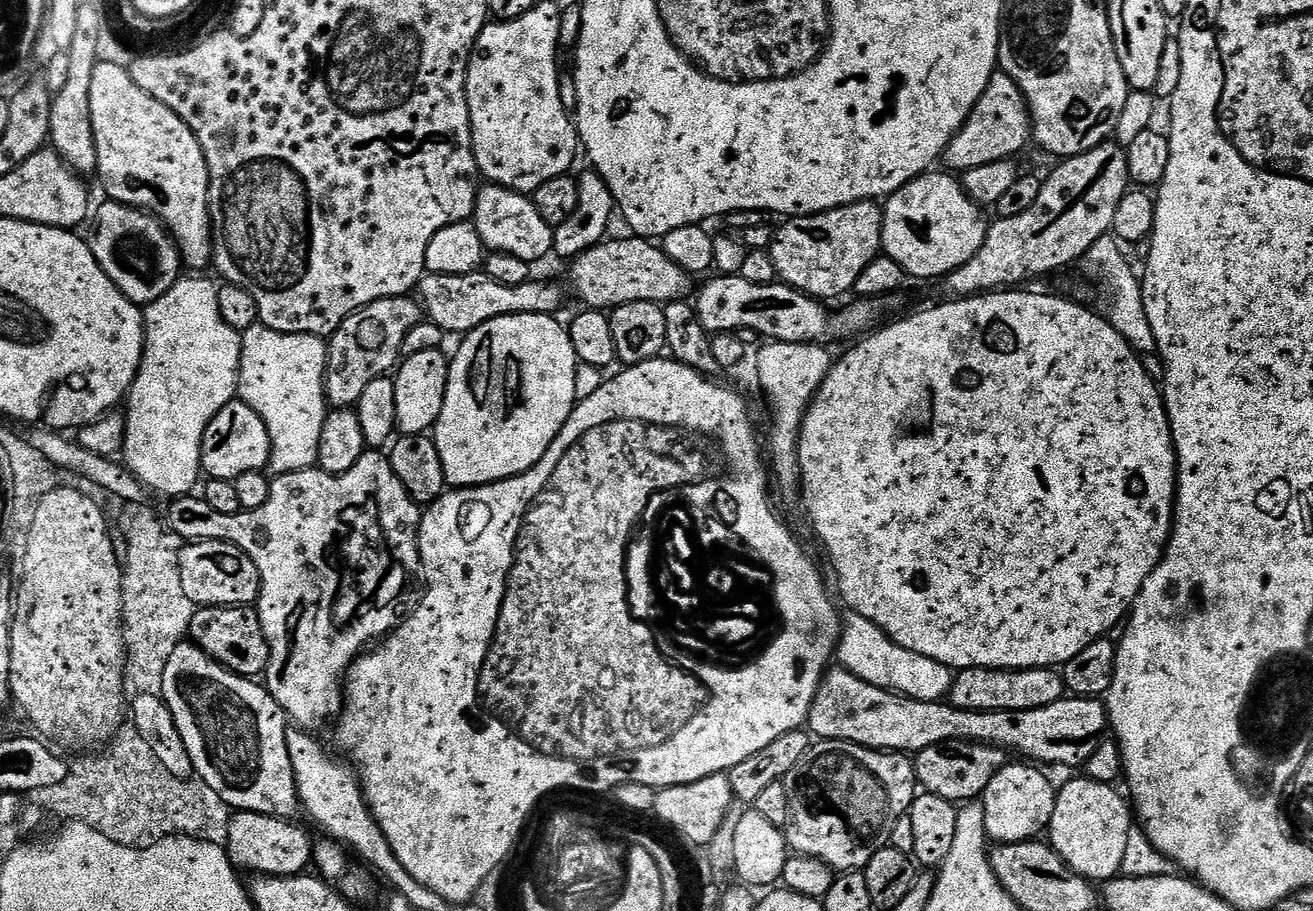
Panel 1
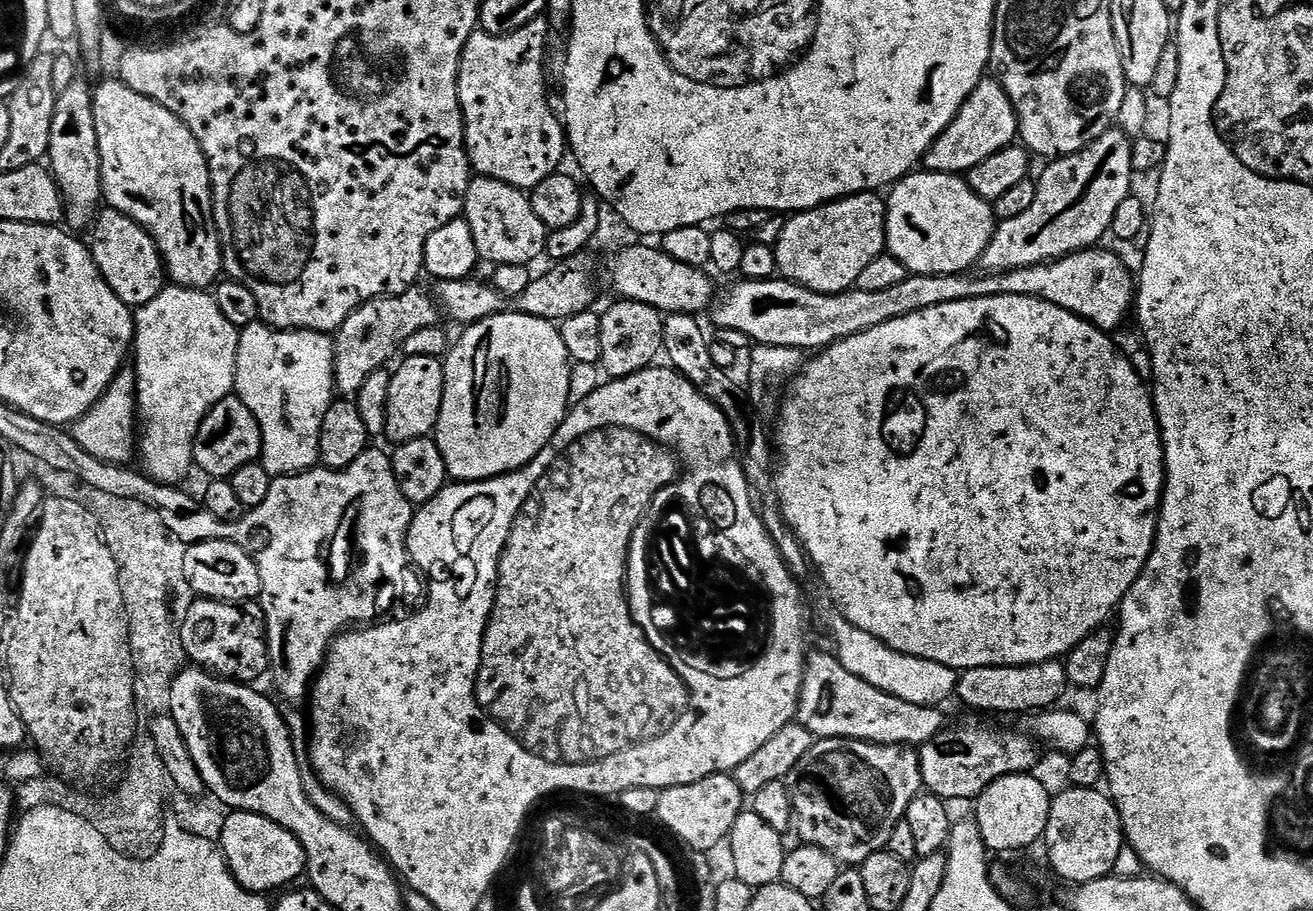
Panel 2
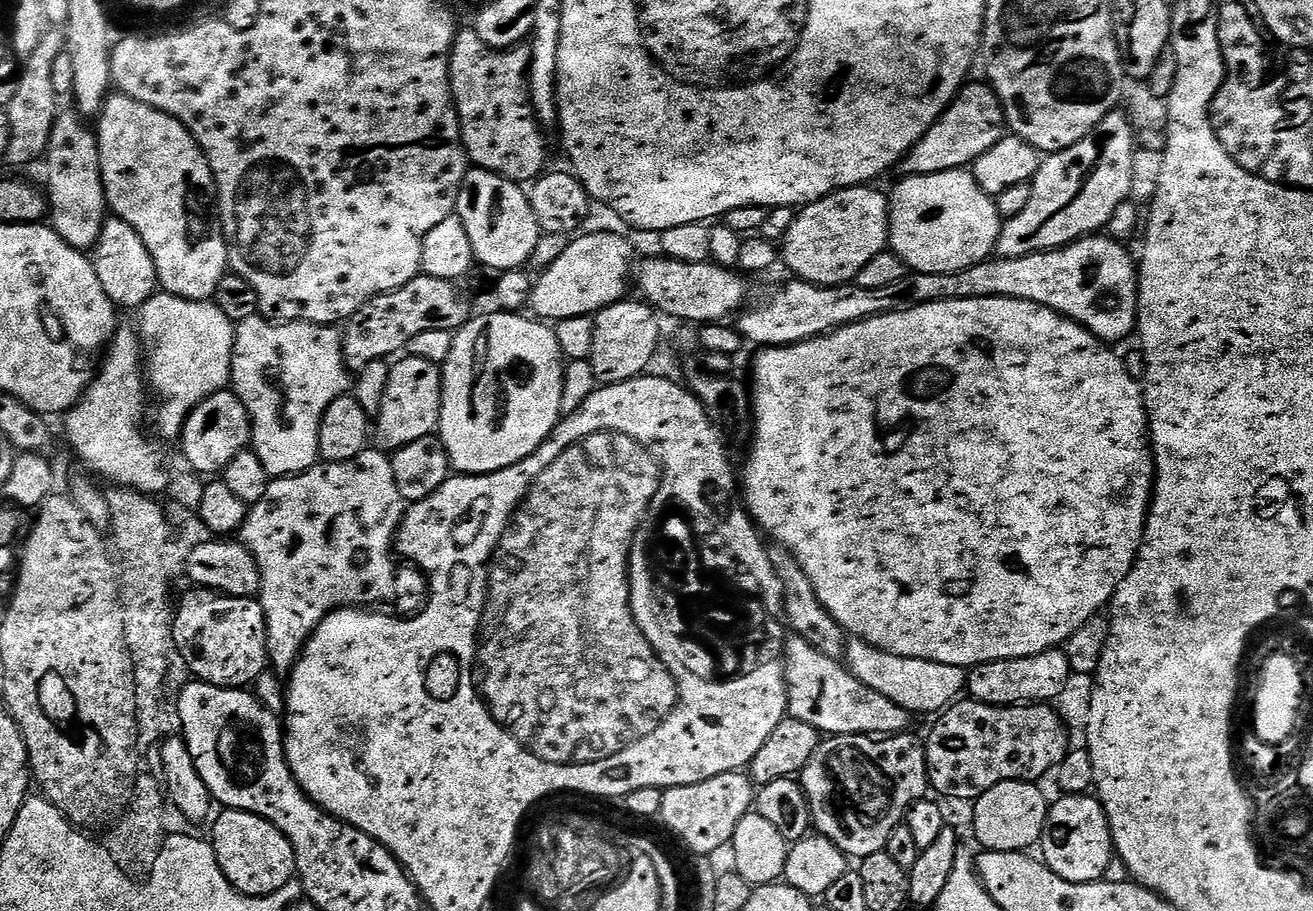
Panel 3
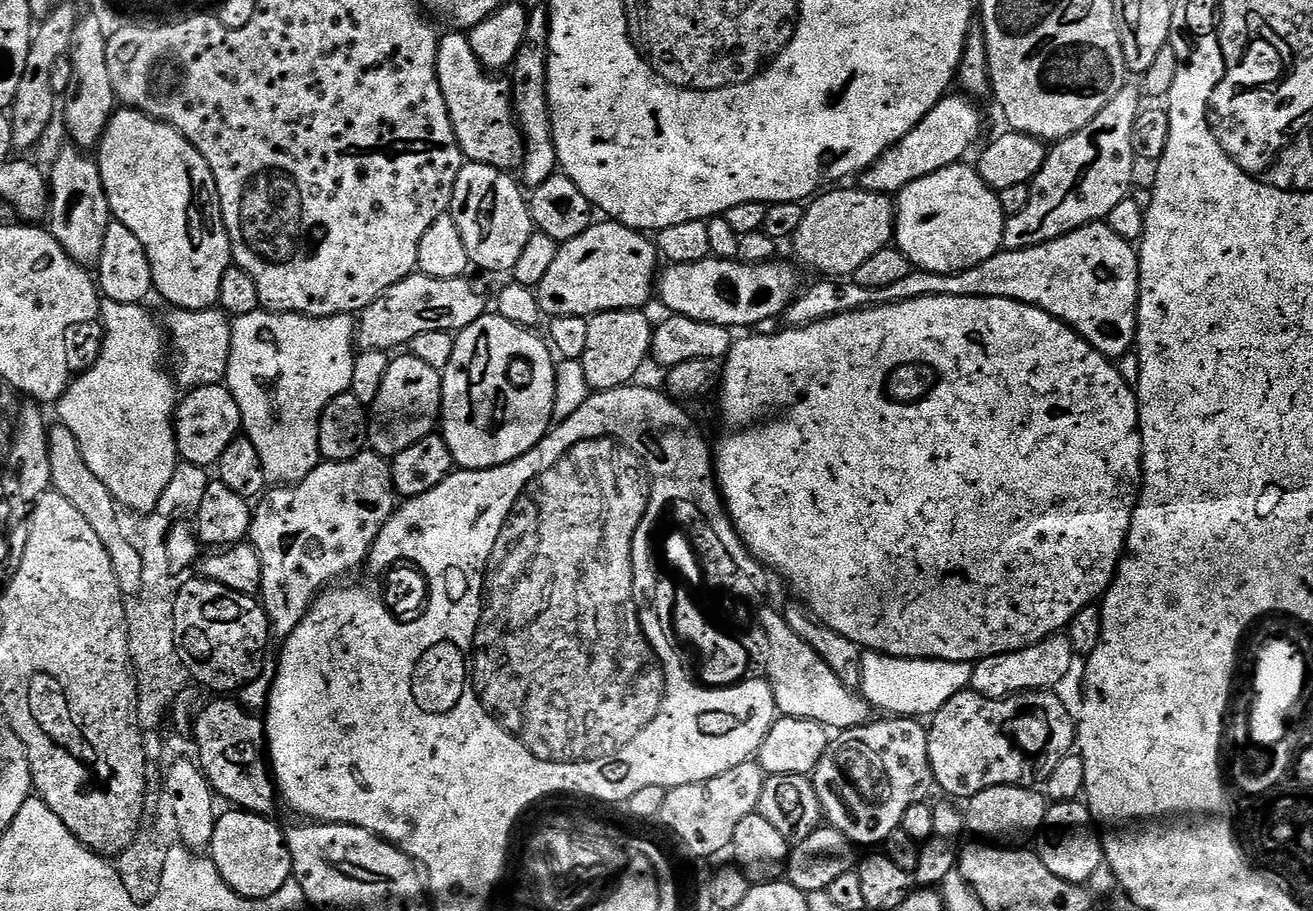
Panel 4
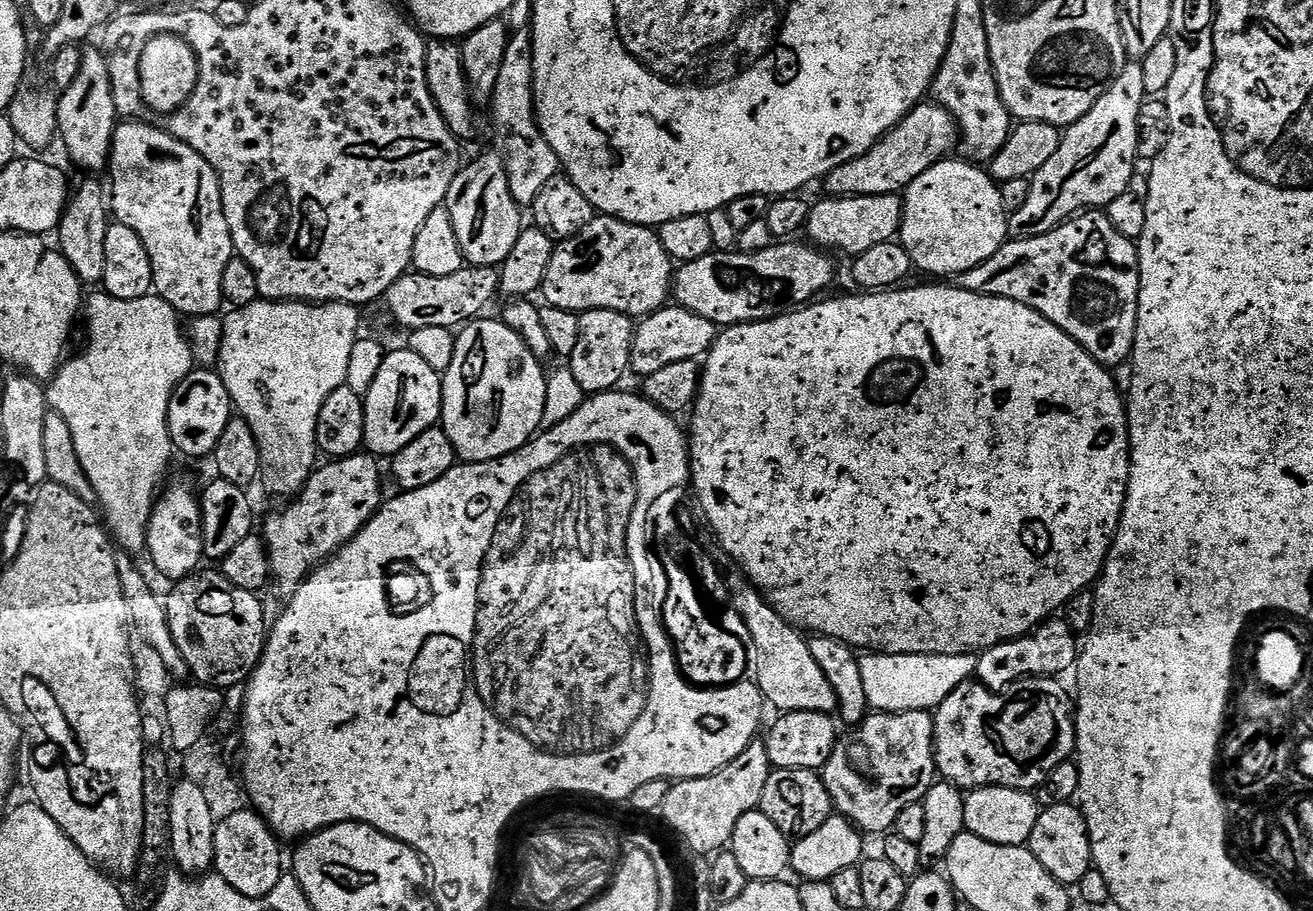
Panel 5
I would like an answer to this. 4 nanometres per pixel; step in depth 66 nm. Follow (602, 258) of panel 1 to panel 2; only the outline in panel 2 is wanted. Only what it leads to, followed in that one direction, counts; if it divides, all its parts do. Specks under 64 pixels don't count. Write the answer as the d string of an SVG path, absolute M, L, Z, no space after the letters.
M636 243L640 244L622 249L608 264L608 280L619 299L654 306L662 314L674 312L700 314L703 308L704 311L711 309L717 292L705 269L686 266L686 262L670 258L659 247L647 248L644 245L647 243Z

